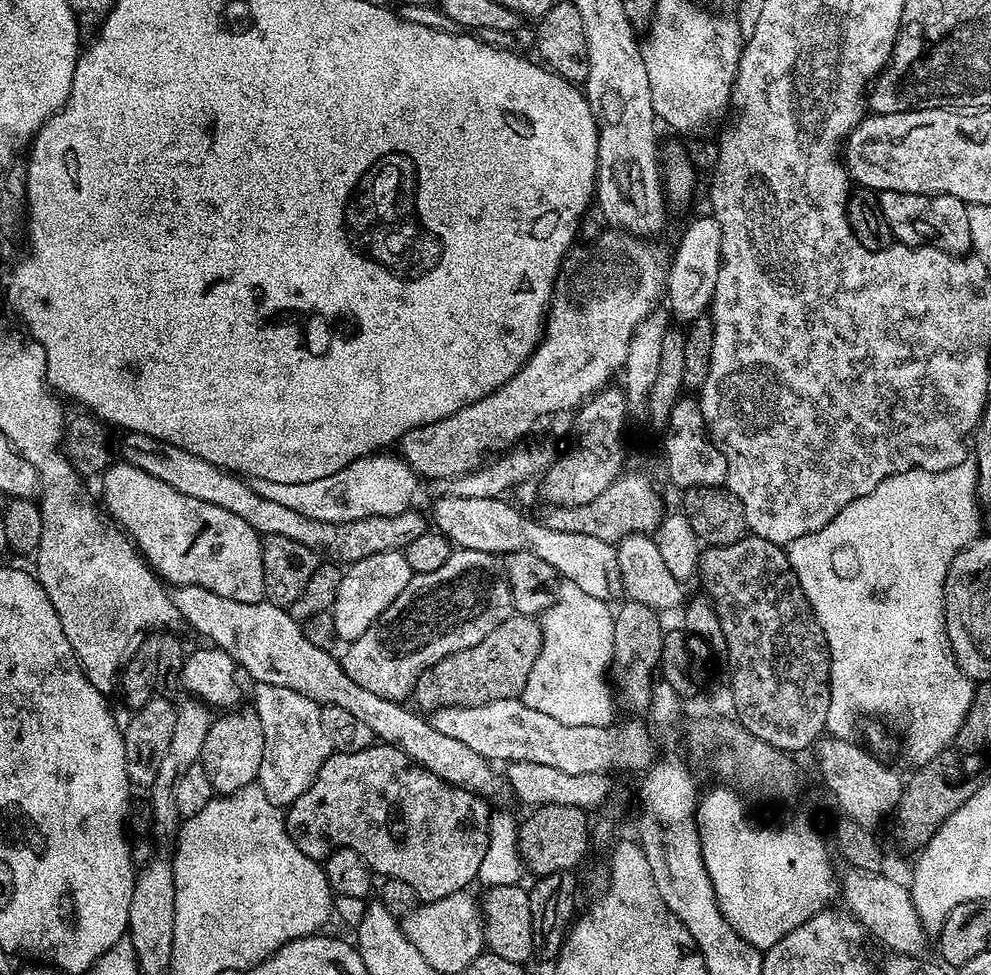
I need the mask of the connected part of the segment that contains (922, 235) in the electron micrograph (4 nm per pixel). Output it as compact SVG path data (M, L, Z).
M905 192L879 193L883 214L889 220L893 237L912 248L935 246L951 256L964 256L972 252L968 205L953 196L927 196Z

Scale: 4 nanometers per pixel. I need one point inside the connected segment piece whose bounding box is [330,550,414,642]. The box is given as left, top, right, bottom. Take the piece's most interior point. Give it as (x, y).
(370, 584)

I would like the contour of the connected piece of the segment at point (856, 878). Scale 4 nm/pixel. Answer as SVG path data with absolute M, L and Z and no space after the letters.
M853 868L845 873L845 876L844 873L842 876L842 900L844 896L845 902L848 903L846 905L847 911L855 916L871 935L873 932L889 948L889 953L919 957L923 953L920 951L924 948L926 929L924 923L918 918L918 910L912 901L909 885L907 883L899 884L898 881L891 880L890 877L884 876L885 874L880 872L863 872Z

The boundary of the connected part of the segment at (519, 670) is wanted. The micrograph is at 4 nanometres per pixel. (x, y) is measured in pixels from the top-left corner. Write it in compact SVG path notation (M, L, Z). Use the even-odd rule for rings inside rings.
M513 614L498 630L490 630L478 646L458 650L426 669L416 683L415 707L431 714L439 708L486 706L486 702L517 699L523 693L526 678L530 678L530 670L534 670L543 641L539 619Z

